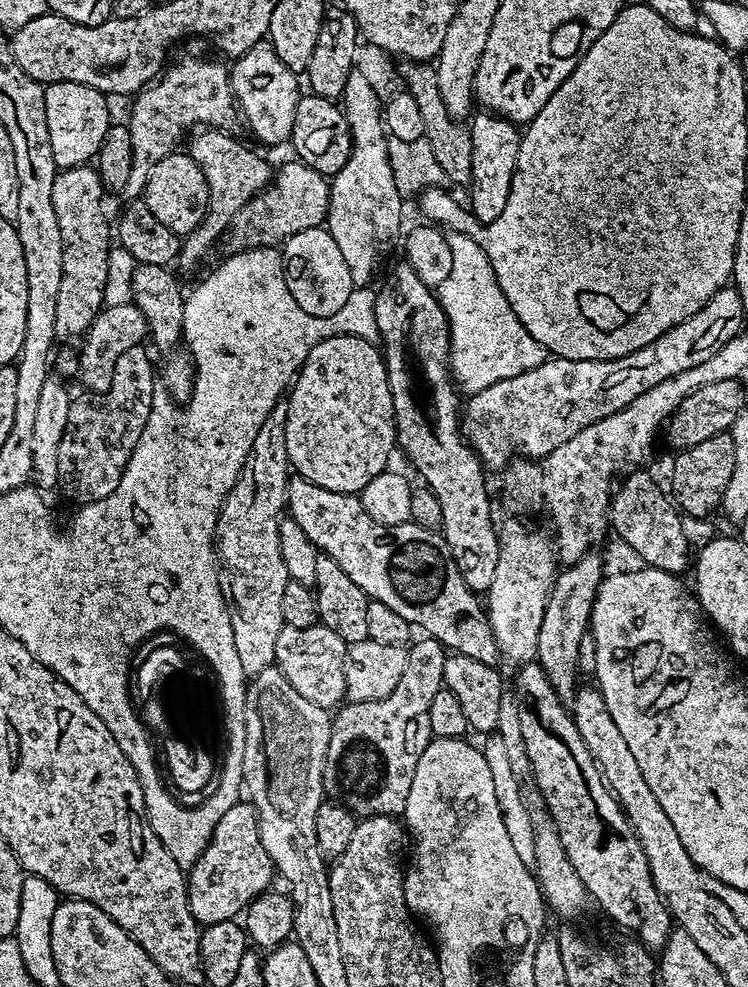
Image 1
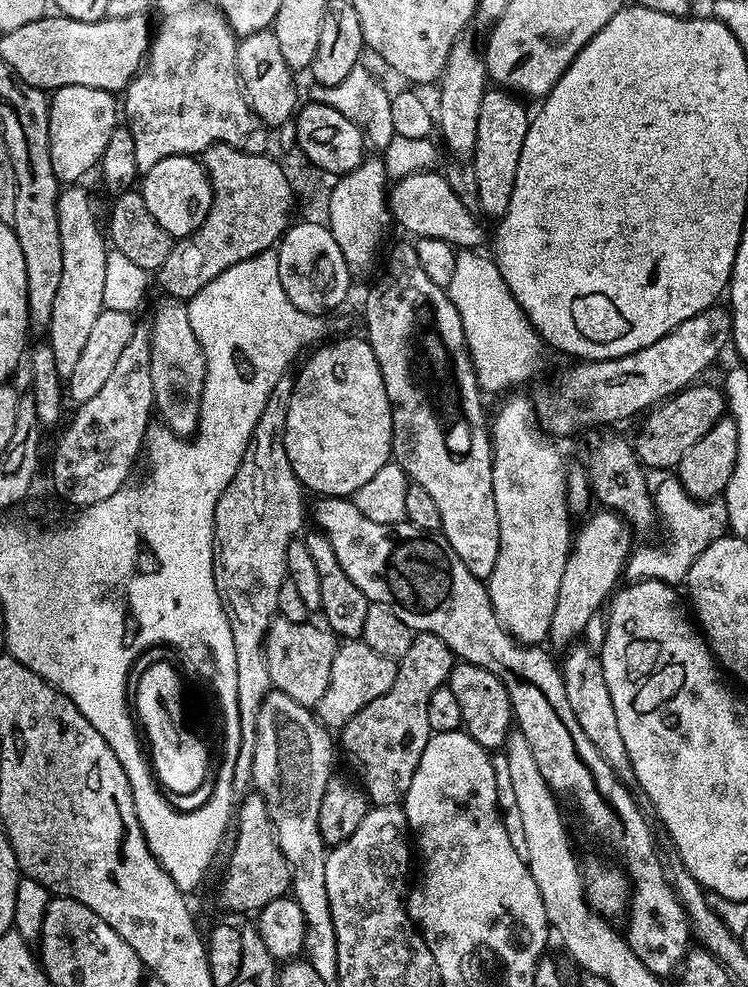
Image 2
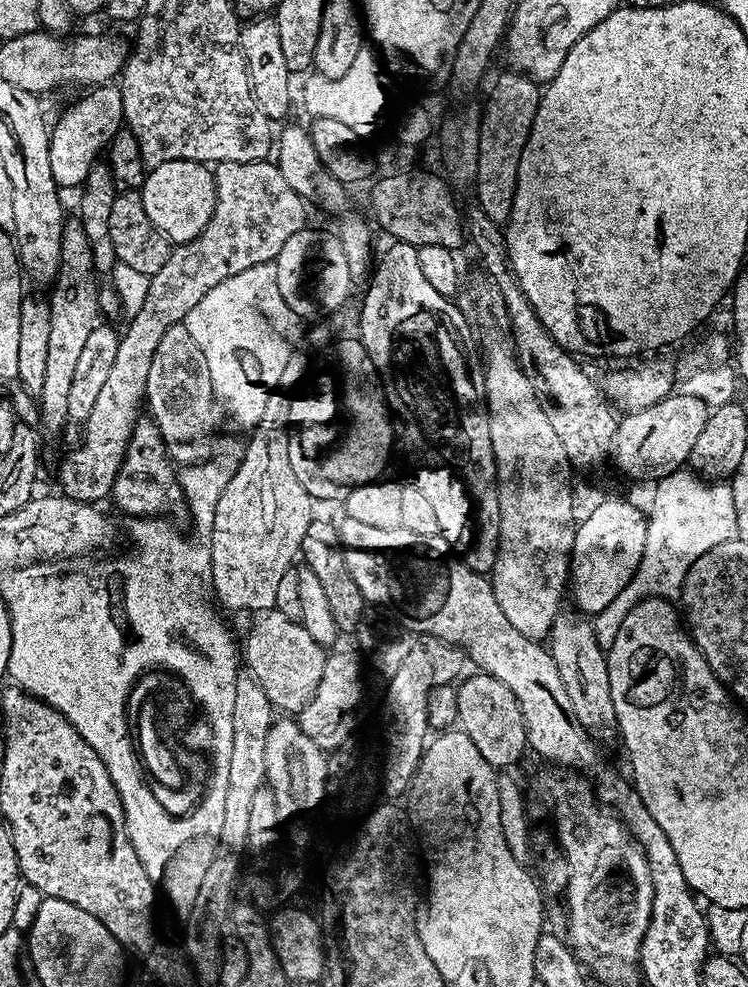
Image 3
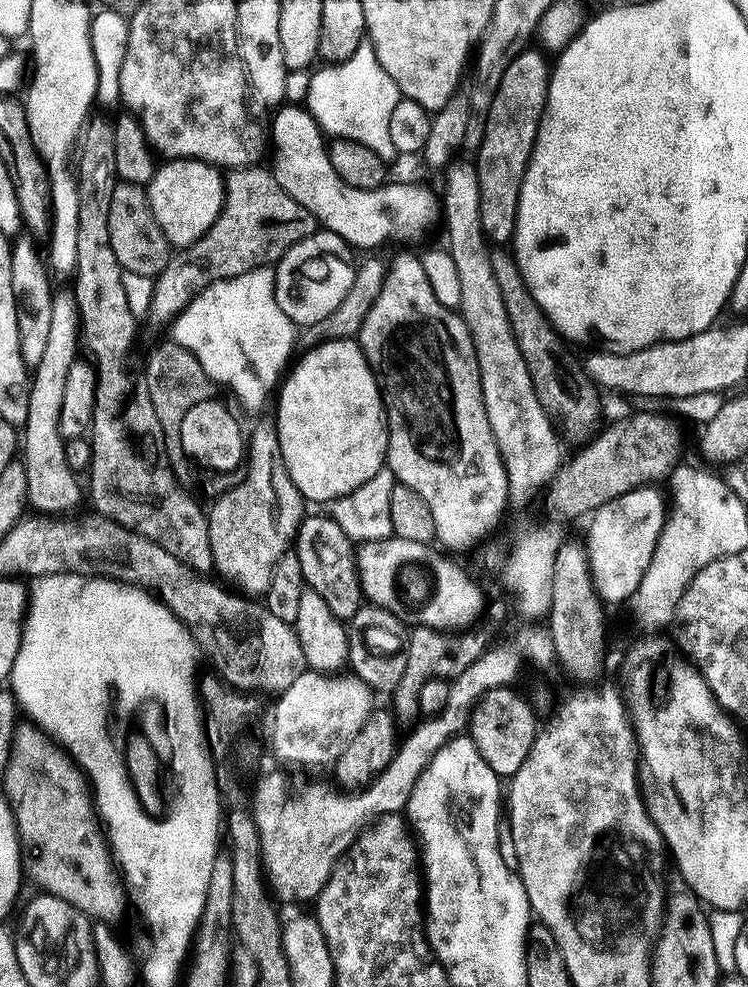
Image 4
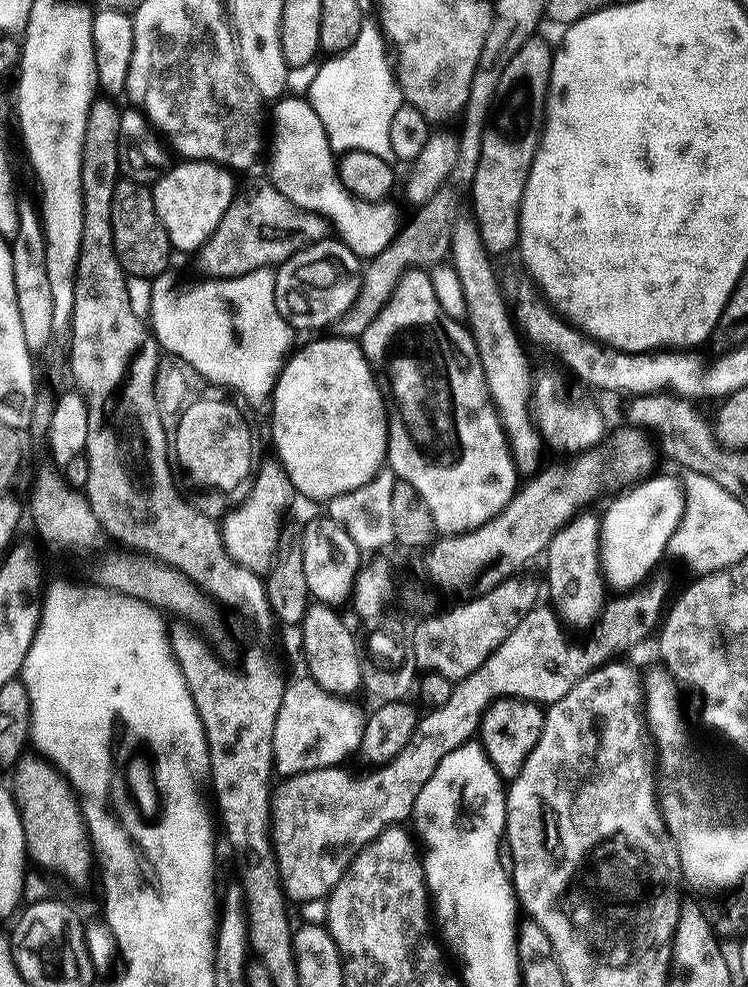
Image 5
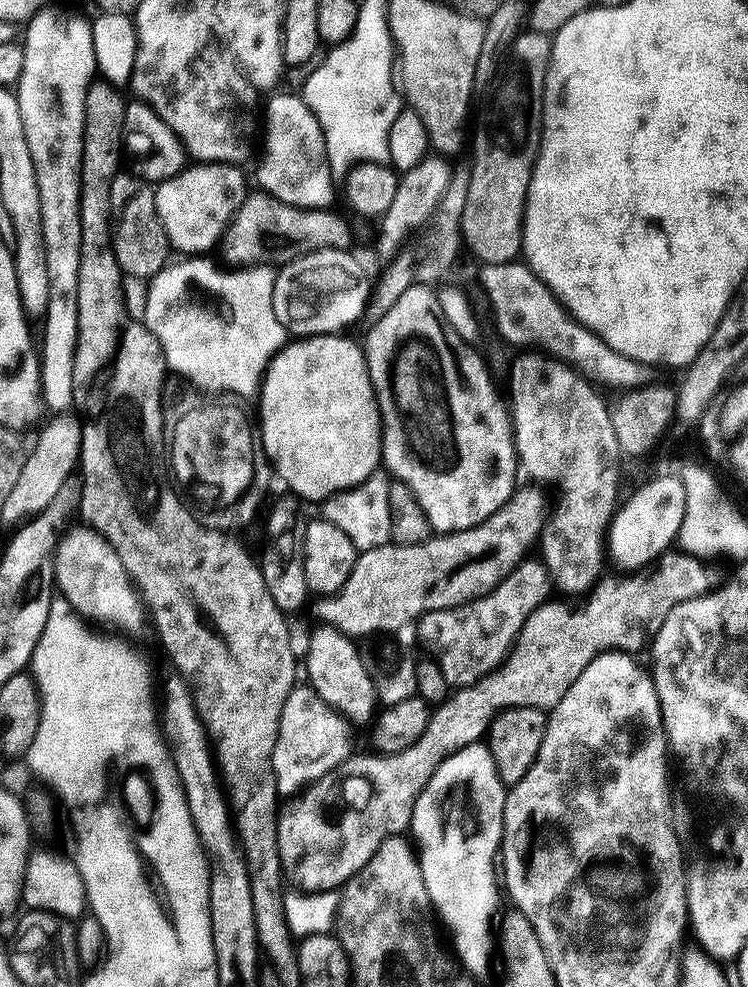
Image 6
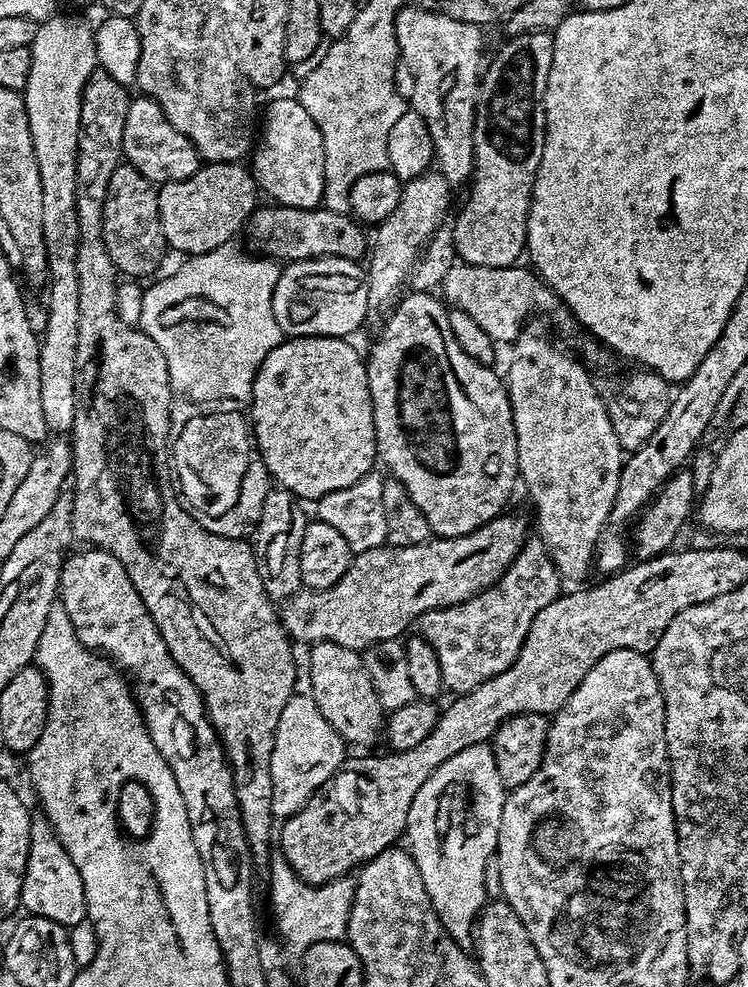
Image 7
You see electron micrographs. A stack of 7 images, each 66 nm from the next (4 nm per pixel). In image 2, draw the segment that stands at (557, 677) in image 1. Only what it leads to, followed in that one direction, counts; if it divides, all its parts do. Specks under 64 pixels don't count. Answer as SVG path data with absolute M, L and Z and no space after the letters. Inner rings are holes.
M600 510L600 513L594 515L581 530L579 528L564 566L564 573L558 589L558 598L548 632L547 639L553 649L555 649L554 647L560 648L559 650L567 649L575 641L573 639L575 637L577 639L584 632L589 622L597 617L600 606L602 608L613 595L617 587L616 582L618 578L621 579L626 561L632 552L632 539L634 539L634 534L623 517L619 513L607 510Z

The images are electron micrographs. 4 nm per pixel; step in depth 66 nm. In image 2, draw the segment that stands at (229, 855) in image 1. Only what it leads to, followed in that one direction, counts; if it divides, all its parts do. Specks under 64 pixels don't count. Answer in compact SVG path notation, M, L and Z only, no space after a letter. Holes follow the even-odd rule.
M252 790L239 801L234 816L236 841L232 844L232 857L224 868L224 877L220 880L220 904L232 912L255 914L266 902L285 895L292 886L292 868L286 862L282 850L272 831L270 814L266 810L266 801L260 793Z

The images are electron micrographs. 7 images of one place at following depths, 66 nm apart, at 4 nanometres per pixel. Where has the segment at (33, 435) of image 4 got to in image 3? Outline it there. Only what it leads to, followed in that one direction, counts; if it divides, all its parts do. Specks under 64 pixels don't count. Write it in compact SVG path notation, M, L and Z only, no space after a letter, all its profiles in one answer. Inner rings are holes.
M65 219L64 229L62 230L62 262L60 263L60 272L56 275L50 291L52 296L48 300L50 306L50 343L46 353L46 378L42 382L42 394L38 398L38 416L40 420L49 428L56 432L63 424L69 423L68 418L68 400L70 395L70 386L74 382L74 369L78 363L81 351L90 334L94 330L98 321L101 319L100 310L100 288L98 283L98 273L94 266L94 258L90 250L90 242L84 233L84 225L79 219Z

